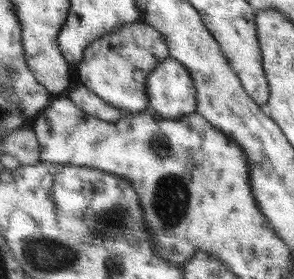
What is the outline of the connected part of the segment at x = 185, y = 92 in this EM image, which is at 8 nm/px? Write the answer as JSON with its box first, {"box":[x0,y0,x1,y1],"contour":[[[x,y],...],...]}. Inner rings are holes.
{"box":[146,58,196,119],"contour":[[[164,58],[152,71],[149,71],[146,80],[148,109],[154,109],[162,118],[180,119],[184,114],[195,111],[196,90],[193,79],[185,65],[174,58]]]}

